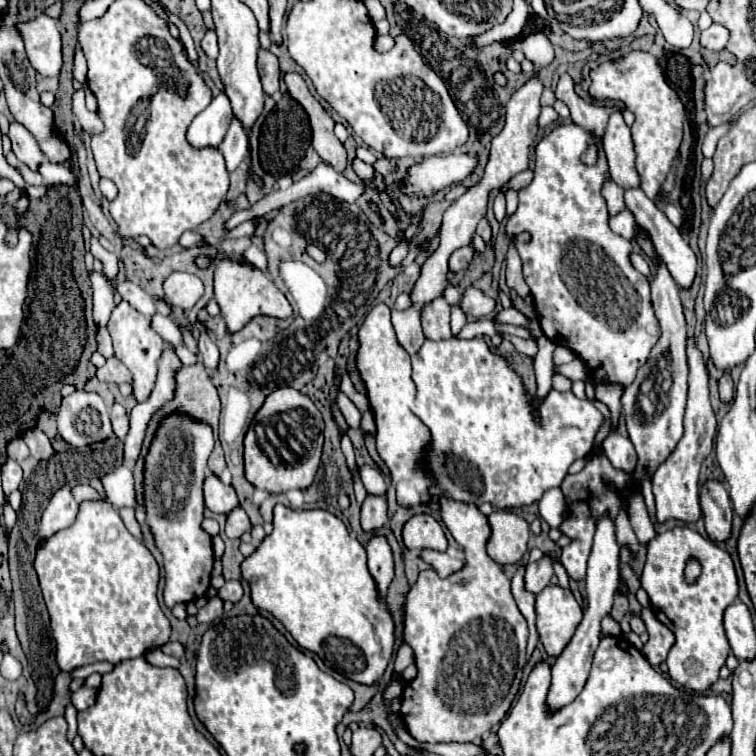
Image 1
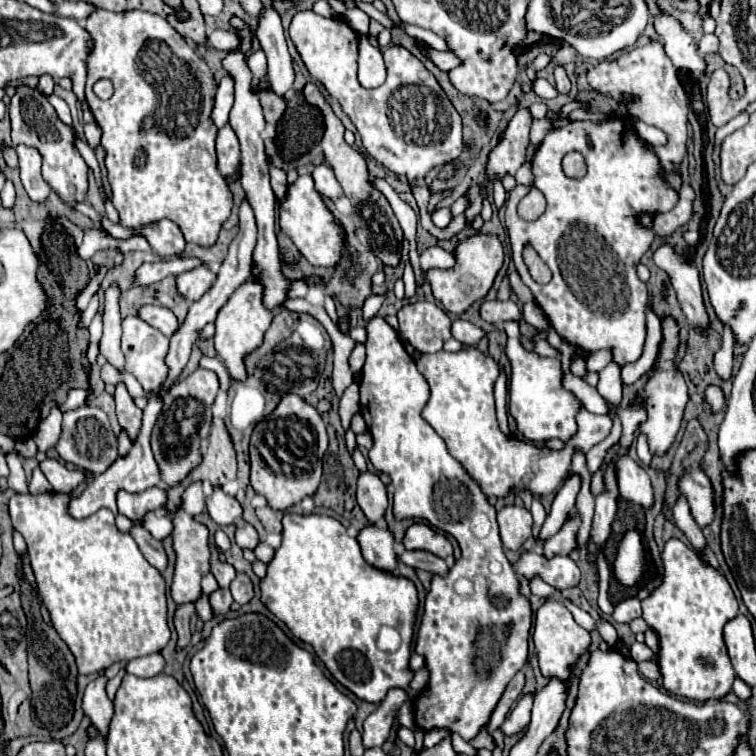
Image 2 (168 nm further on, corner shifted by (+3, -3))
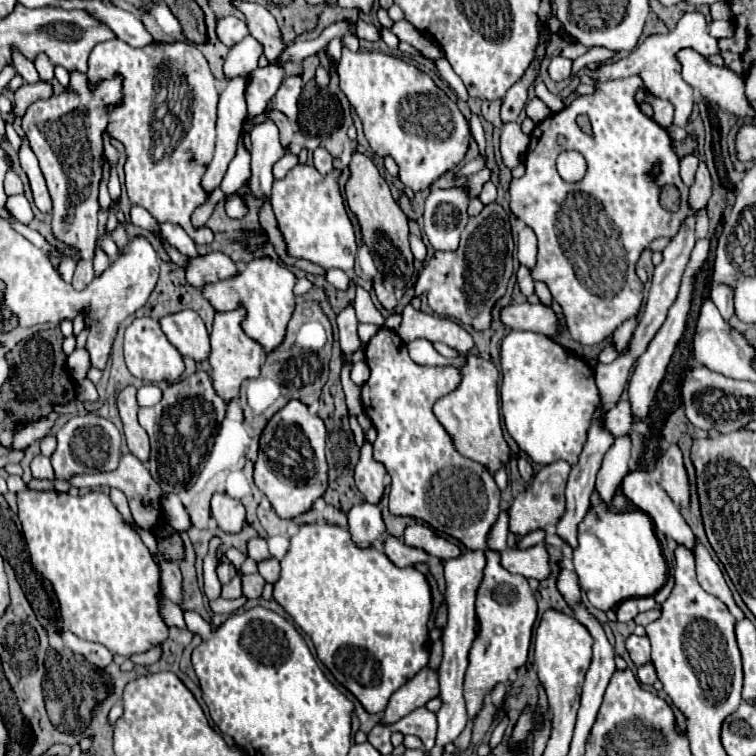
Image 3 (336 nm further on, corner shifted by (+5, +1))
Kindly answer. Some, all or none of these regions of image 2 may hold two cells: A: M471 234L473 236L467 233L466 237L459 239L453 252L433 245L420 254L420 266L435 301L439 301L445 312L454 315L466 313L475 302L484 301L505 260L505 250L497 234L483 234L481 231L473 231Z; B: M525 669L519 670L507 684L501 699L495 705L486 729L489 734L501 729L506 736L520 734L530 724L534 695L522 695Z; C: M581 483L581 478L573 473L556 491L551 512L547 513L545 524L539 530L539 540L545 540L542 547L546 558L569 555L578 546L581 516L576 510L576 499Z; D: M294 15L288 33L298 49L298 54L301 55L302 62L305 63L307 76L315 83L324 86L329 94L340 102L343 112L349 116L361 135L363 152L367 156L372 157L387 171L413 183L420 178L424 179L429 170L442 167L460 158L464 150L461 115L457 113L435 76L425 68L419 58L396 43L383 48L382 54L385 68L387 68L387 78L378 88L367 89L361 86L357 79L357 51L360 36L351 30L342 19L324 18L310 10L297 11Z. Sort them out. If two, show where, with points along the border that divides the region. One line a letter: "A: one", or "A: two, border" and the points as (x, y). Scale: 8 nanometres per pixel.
A: two, border (452, 252), (451, 255), (454, 258), (454, 263), (450, 267), (431, 267), (424, 271)
B: two, border (522, 695), (507, 713), (500, 727)
C: two, border (575, 509), (567, 515), (562, 526), (545, 540)
D: one

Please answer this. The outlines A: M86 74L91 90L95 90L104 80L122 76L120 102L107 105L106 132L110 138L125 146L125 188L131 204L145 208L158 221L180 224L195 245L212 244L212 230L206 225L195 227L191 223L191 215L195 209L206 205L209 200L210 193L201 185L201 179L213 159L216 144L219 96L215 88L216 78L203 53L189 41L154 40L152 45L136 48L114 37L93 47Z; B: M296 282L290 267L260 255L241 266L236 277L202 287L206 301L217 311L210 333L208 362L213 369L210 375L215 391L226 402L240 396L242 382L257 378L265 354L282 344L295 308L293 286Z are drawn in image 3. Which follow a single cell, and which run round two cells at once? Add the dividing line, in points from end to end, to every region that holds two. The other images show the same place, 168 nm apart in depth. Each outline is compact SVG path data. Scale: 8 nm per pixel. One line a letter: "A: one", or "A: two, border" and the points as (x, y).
A: one
B: two, border (217, 312), (241, 306), (245, 310), (245, 316), (241, 320), (241, 328), (266, 352)

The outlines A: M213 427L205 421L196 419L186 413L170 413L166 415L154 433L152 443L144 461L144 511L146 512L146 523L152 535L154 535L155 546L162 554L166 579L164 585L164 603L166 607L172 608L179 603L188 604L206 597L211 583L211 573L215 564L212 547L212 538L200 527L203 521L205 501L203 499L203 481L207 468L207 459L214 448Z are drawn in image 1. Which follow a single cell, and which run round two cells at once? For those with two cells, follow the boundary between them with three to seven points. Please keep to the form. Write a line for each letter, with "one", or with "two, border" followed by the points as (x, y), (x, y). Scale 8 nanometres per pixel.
A: one

